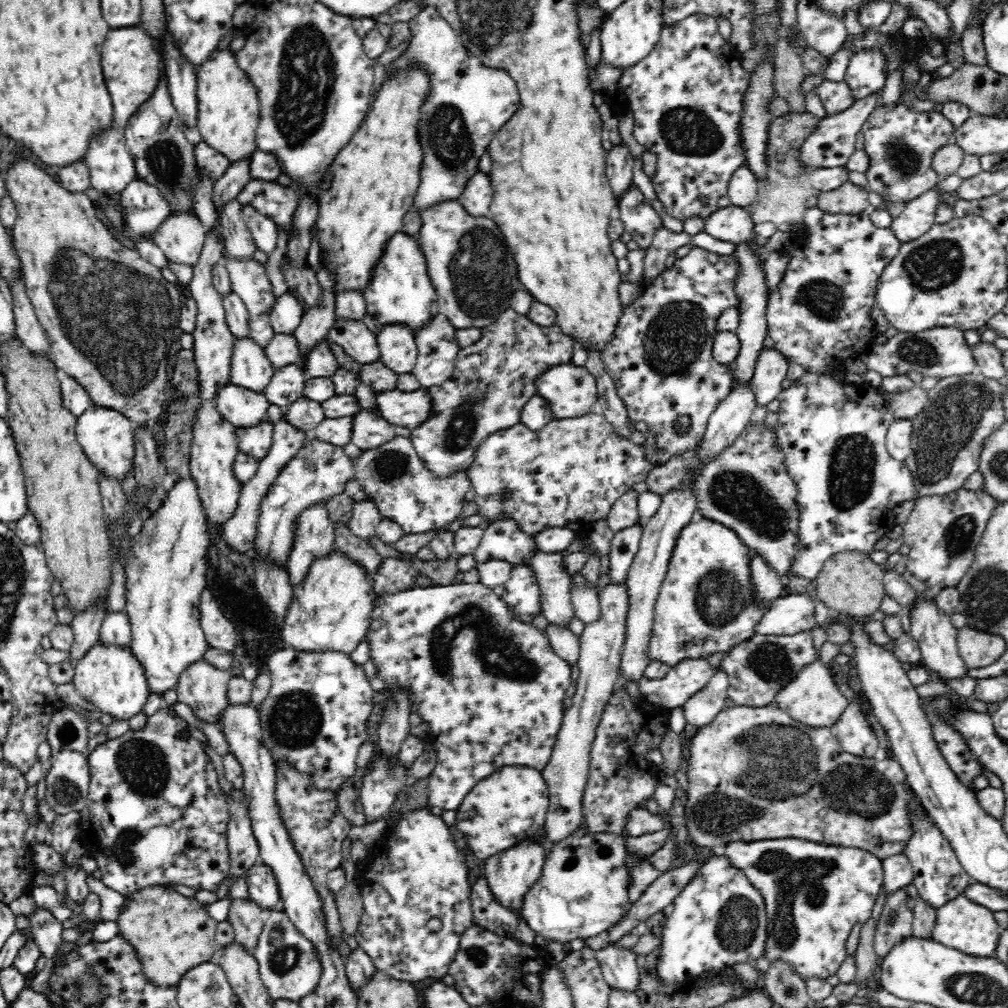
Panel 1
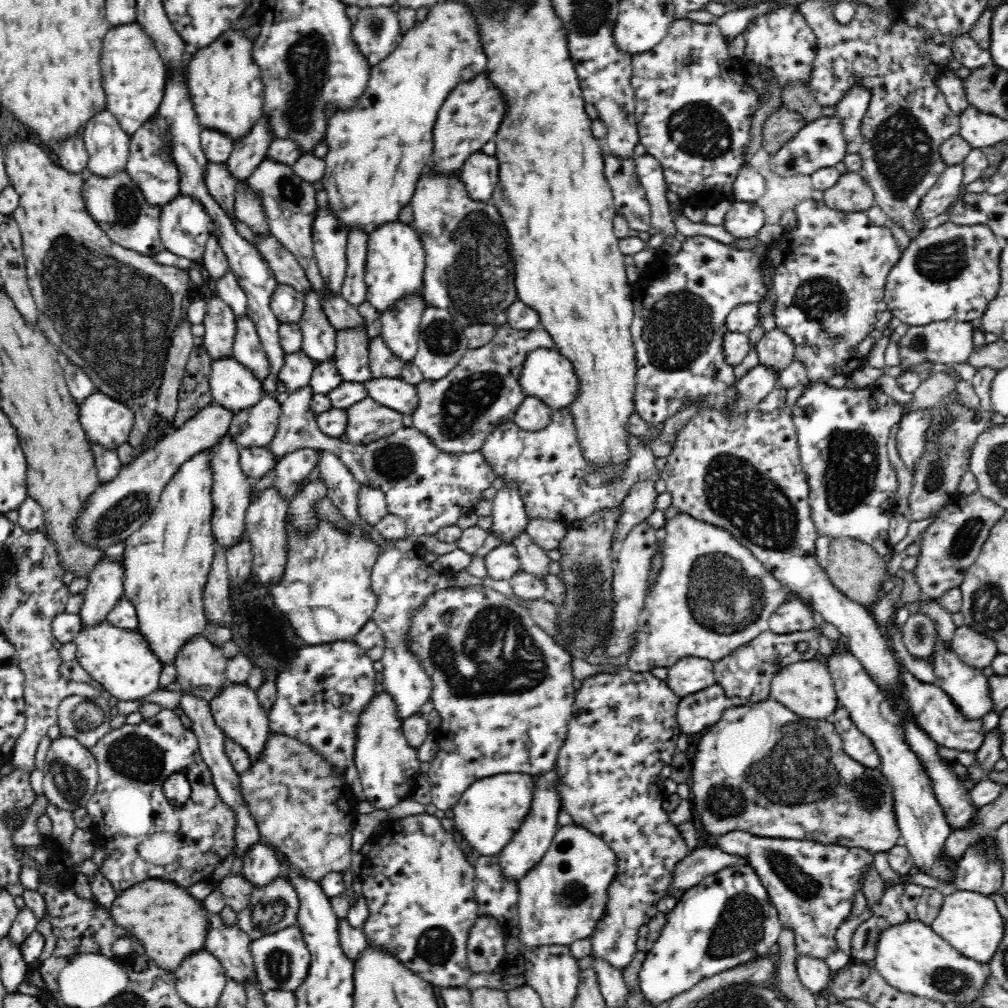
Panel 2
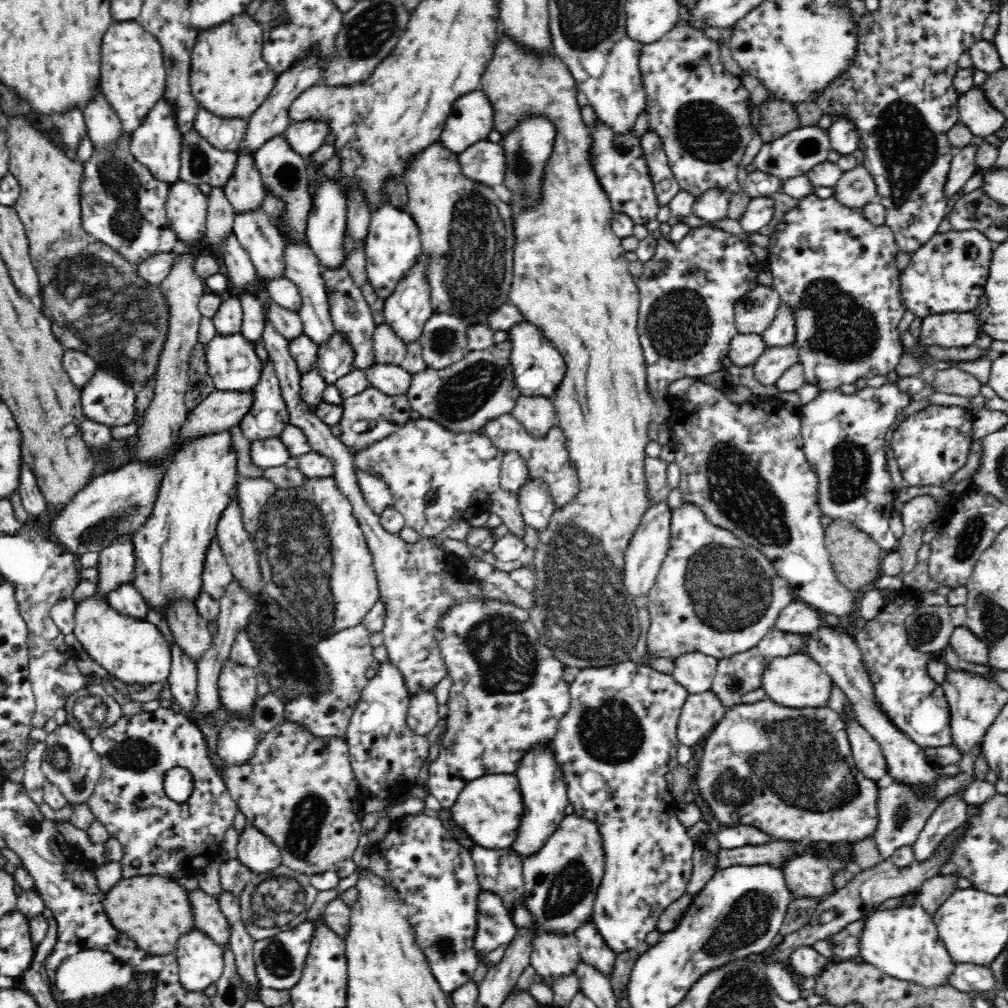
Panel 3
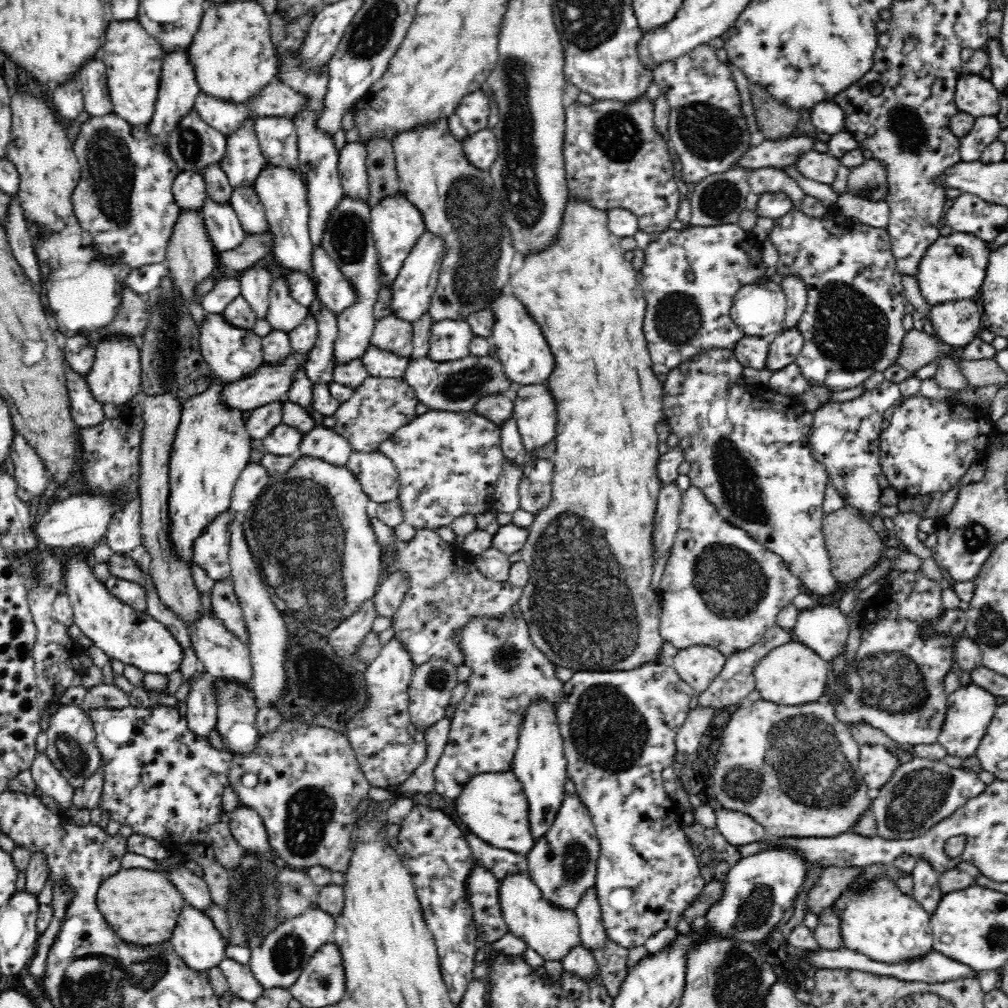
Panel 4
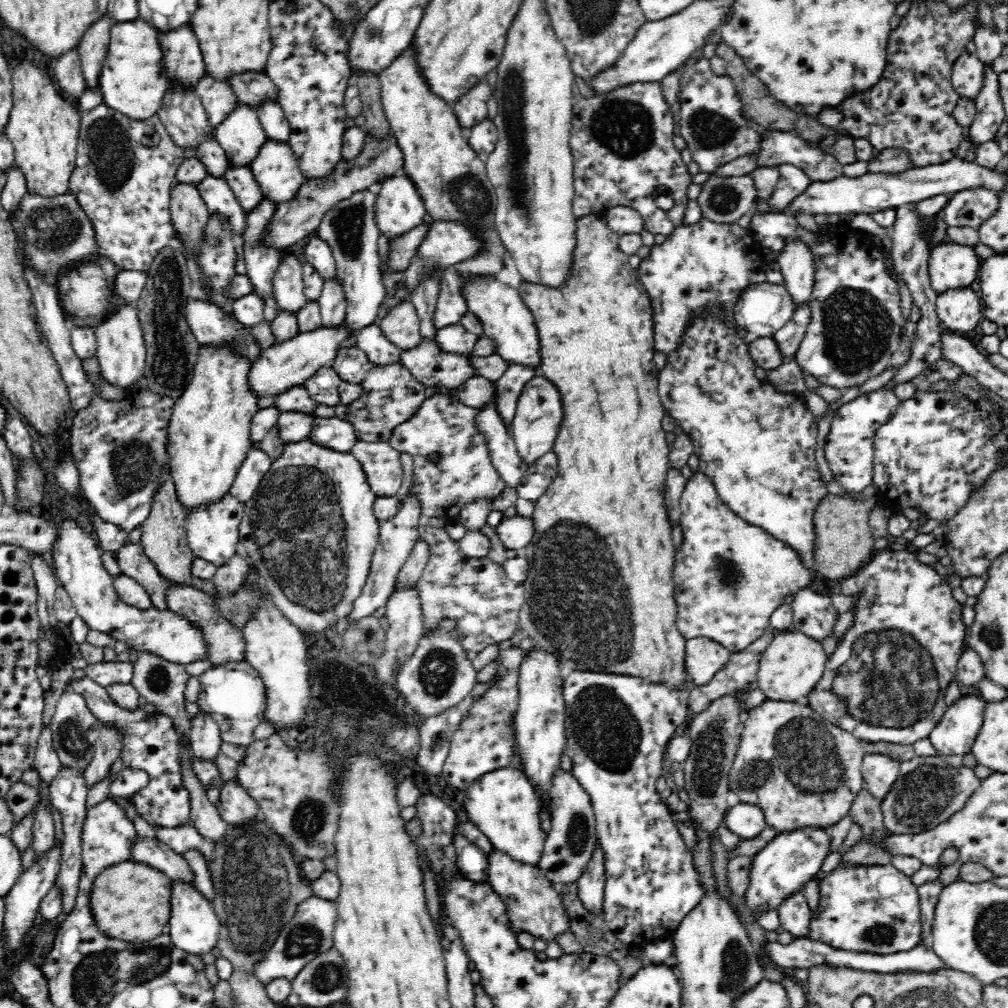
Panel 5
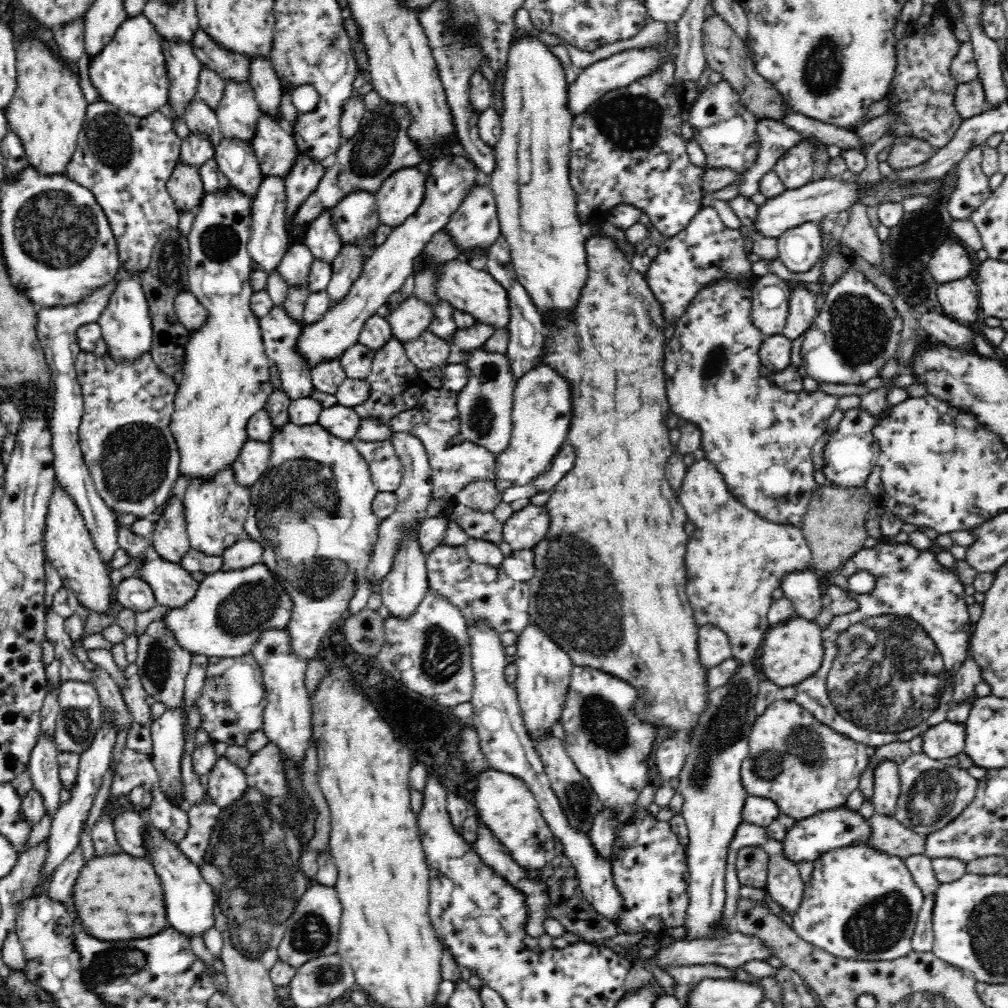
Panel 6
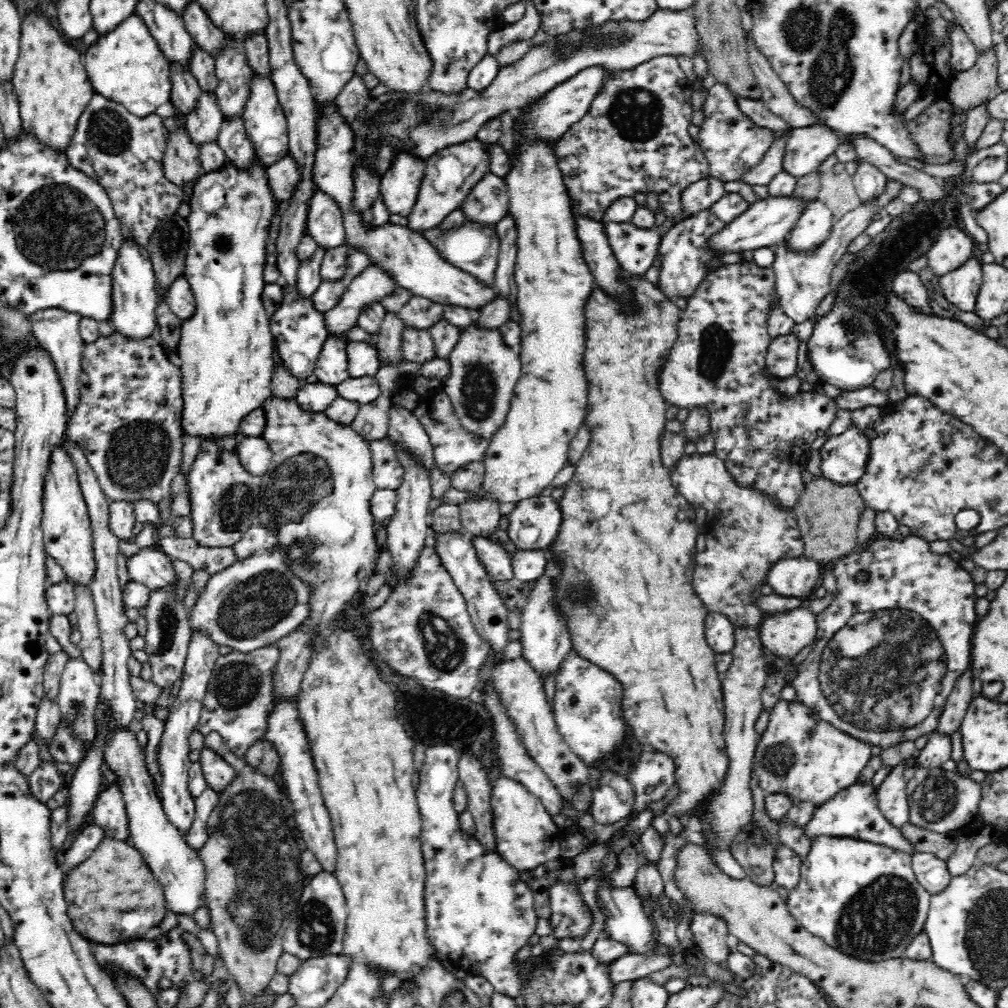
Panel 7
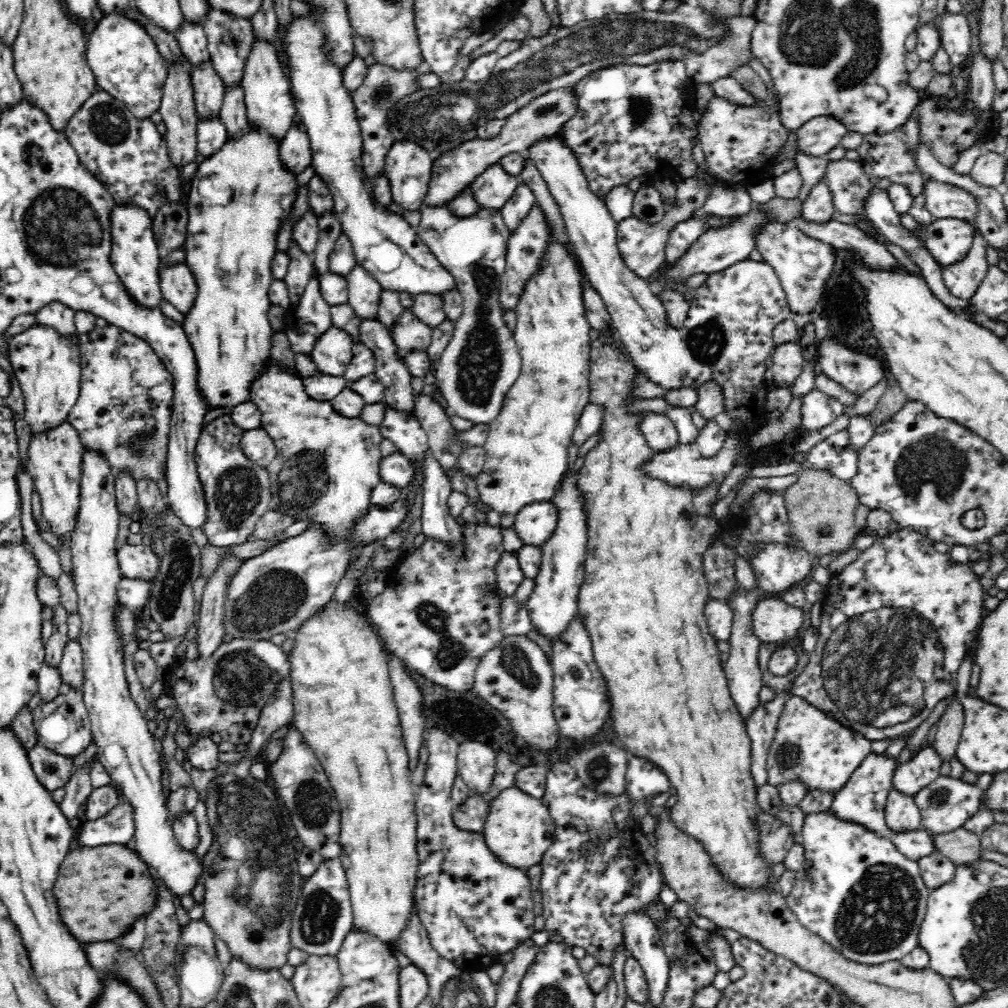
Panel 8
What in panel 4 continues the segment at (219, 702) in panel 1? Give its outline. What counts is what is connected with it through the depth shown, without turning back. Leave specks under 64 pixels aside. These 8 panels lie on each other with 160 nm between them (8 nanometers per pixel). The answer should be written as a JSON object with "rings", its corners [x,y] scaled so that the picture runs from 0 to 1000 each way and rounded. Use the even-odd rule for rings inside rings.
{"rings":[[[170,387],[153,393],[137,389],[129,397],[129,405],[132,412],[139,414],[143,419],[143,428],[139,431],[139,466],[137,466],[139,467],[137,486],[140,500],[138,523],[141,540],[150,552],[148,569],[159,596],[173,607],[173,610],[188,624],[188,620],[200,615],[199,591],[190,575],[189,562],[175,553],[175,547],[171,547],[171,539],[167,535],[167,526],[169,526],[169,515],[167,515],[168,456],[175,429],[179,423],[182,400]]]}

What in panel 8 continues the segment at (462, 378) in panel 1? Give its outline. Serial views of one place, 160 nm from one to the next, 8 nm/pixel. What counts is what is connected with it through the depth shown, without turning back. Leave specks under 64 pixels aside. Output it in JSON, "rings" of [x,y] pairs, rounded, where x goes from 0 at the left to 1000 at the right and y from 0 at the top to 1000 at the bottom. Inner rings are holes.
{"rings":[[[403,306],[392,319],[389,334],[396,347],[421,349],[428,340],[429,324],[421,321]]]}

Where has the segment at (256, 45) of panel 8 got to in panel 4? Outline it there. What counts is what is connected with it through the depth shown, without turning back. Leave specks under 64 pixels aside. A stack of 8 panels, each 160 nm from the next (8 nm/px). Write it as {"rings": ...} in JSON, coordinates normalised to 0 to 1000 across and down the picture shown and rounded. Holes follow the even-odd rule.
{"rings":[[[265,163],[264,167],[258,171],[258,175],[254,177],[252,188],[262,204],[267,227],[270,231],[271,254],[277,263],[283,268],[287,268],[288,271],[302,272],[309,278],[309,282],[313,286],[313,295],[310,296],[310,300],[306,302],[305,307],[306,312],[310,313],[312,318],[315,321],[318,316],[317,307],[321,303],[319,303],[317,293],[315,293],[315,281],[313,281],[313,275],[311,273],[310,253],[313,242],[308,236],[305,185],[302,177],[299,173],[295,173],[290,169]]]}

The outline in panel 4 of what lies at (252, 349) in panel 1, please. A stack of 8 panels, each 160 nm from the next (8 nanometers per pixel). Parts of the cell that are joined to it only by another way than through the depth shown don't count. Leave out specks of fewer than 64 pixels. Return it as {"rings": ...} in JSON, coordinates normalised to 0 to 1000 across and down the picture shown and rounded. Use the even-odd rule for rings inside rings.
{"rings":[[[250,264],[243,267],[237,280],[239,294],[246,299],[254,317],[263,317],[267,304],[267,287],[271,280],[268,270],[264,266]]]}

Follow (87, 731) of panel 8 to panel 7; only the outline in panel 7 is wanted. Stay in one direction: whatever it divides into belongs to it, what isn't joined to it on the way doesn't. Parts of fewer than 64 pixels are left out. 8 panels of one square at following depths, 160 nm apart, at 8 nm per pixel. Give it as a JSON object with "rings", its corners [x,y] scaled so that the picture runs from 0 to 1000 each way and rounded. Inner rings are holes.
{"rings":[[[61,715],[49,740],[50,752],[54,755],[67,759],[77,759],[84,750],[86,738],[75,735],[69,723],[65,721],[65,715]]]}

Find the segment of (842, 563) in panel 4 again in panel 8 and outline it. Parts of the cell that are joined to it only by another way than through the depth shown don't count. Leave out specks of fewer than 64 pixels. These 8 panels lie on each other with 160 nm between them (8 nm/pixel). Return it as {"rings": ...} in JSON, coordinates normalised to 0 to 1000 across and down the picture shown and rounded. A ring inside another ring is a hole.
{"rings":[[[812,465],[798,466],[791,468],[792,477],[777,487],[780,499],[781,511],[785,522],[786,531],[796,539],[796,545],[810,555],[818,550],[825,550],[827,553],[847,543],[847,536],[853,531],[848,521],[848,508],[852,500],[852,492],[843,478],[829,474],[821,467]]]}

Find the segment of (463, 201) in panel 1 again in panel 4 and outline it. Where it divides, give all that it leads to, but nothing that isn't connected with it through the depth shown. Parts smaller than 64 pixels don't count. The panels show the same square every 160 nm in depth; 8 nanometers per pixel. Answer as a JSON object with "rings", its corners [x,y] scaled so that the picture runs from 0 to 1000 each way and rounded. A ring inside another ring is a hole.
{"rings":[[[480,128],[467,133],[462,139],[458,140],[461,157],[471,167],[479,171],[486,172],[488,163],[494,157],[494,143],[491,133]]]}

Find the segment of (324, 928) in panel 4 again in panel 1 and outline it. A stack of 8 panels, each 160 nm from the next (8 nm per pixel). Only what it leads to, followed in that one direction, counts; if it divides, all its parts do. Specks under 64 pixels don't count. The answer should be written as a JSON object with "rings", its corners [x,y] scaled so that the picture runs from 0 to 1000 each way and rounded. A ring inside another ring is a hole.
{"rings":[[[279,900],[263,908],[262,921],[251,947],[256,953],[258,970],[272,993],[288,992],[297,995],[312,984],[317,974],[320,962],[313,937],[292,919]]]}

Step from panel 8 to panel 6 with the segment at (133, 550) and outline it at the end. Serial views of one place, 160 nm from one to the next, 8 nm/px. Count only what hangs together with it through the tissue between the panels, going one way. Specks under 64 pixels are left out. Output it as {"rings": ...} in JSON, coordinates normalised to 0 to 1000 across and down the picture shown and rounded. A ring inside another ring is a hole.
{"rings":[[[161,553],[146,556],[135,567],[152,585],[156,599],[168,604],[182,602],[192,593],[197,577],[177,559],[167,558]]]}

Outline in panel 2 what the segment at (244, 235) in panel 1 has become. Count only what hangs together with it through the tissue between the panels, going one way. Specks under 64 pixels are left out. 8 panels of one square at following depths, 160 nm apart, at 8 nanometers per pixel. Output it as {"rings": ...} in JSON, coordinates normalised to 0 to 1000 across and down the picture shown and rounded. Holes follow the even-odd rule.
{"rings":[[[206,162],[204,165],[204,186],[215,202],[225,214],[234,217],[234,183],[235,180],[227,173],[225,164]]]}

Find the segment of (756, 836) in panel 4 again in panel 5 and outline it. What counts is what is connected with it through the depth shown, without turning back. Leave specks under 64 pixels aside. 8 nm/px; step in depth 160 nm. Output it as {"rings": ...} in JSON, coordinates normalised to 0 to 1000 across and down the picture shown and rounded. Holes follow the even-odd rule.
{"rings":[[[734,796],[718,806],[718,818],[734,833],[748,831],[761,820],[754,801]]]}

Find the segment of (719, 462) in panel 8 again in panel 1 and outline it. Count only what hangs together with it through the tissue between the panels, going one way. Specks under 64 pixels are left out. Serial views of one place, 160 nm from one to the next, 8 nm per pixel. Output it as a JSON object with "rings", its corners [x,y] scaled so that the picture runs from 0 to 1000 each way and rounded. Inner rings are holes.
{"rings":[[[700,513],[687,515],[672,532],[664,564],[650,599],[647,635],[643,643],[645,655],[654,655],[669,662],[677,655],[698,654],[710,647],[724,646],[748,631],[748,621],[754,617],[759,607],[748,596],[742,560],[742,543],[730,528]]]}

